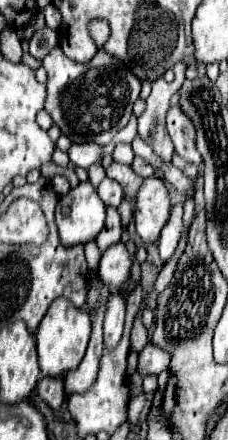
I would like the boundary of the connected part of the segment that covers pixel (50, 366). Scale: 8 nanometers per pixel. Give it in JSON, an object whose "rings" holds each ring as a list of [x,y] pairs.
{"rings":[[[58,298],[50,304],[46,316],[42,318],[36,330],[36,348],[38,348],[38,366],[44,376],[64,376],[66,372],[78,368],[86,352],[90,338],[90,318],[82,308],[76,308],[66,298]]]}

